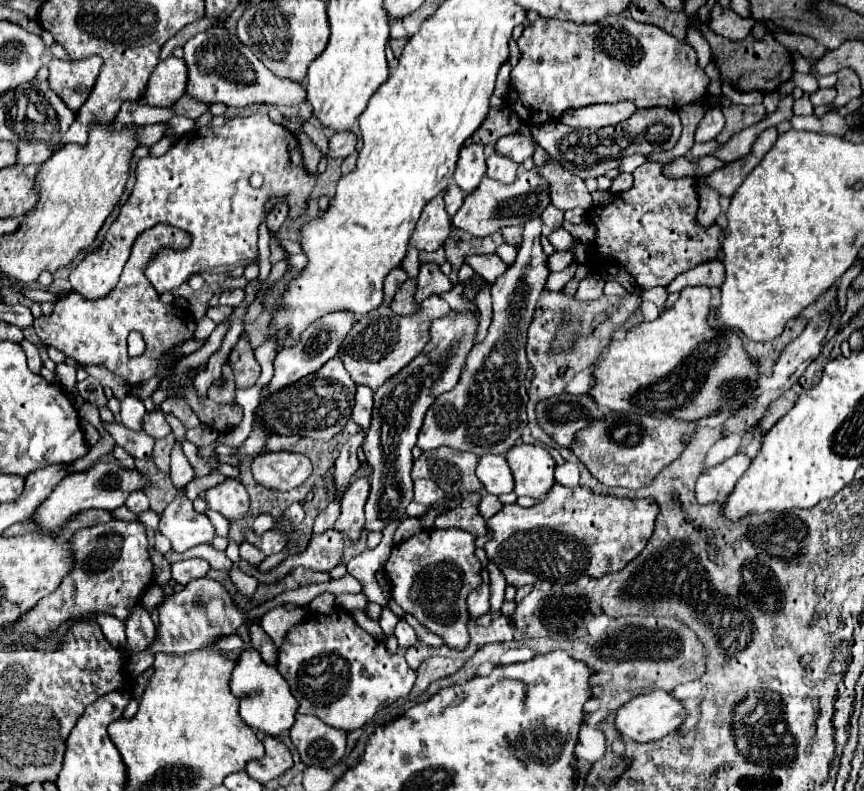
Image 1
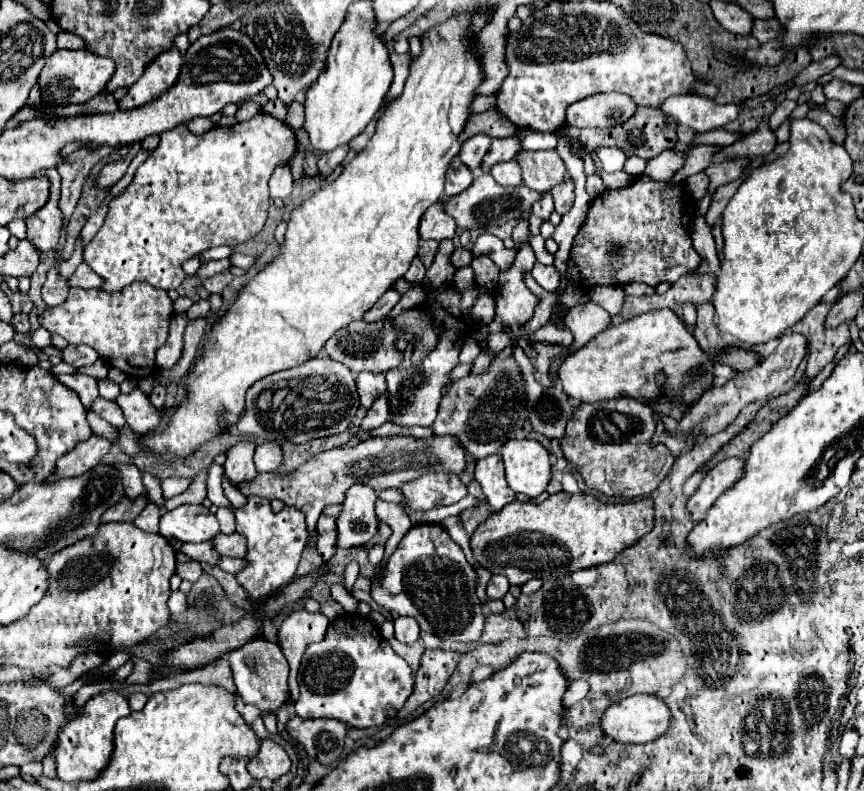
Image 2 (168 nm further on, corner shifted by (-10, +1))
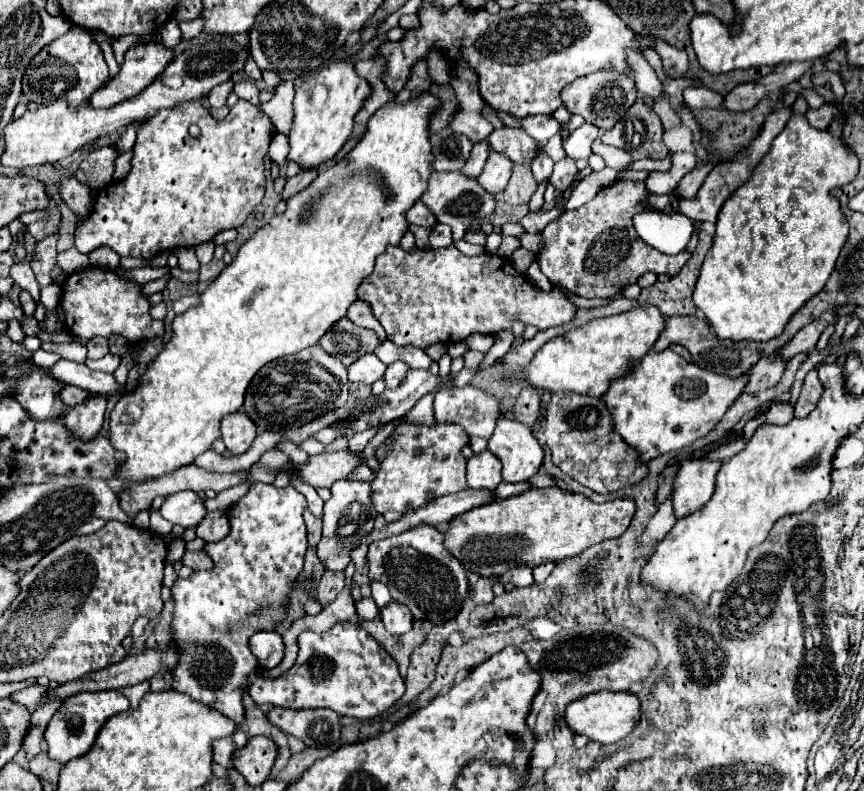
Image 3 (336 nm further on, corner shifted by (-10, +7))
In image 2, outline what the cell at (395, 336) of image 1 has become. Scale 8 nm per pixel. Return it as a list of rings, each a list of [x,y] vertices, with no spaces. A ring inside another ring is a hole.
[[[382,319],[376,323],[364,323],[364,321],[352,321],[348,327],[336,331],[330,341],[326,341],[324,351],[338,363],[344,363],[352,373],[360,371],[372,371],[372,373],[386,373],[390,369],[396,369],[402,361],[402,351],[398,351],[392,341],[398,337],[398,331],[392,327],[392,319]]]

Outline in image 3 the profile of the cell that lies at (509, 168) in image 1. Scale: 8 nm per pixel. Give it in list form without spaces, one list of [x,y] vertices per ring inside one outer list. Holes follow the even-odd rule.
[[[490,153],[490,159],[488,159],[484,171],[480,173],[478,183],[486,191],[498,195],[498,193],[502,193],[506,189],[510,177],[512,177],[512,169],[514,169],[514,163],[506,155]]]

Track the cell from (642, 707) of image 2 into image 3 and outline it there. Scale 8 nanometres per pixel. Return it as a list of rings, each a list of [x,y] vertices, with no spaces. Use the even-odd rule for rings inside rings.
[[[628,691],[590,693],[590,695],[570,703],[566,709],[568,727],[574,733],[586,735],[590,741],[598,741],[598,743],[616,743],[616,741],[628,737],[634,731],[638,721],[640,721],[640,699]]]

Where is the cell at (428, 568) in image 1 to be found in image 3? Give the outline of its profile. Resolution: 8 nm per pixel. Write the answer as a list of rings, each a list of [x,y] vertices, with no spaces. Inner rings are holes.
[[[430,525],[372,543],[368,549],[368,567],[370,581],[384,583],[392,599],[406,605],[416,621],[442,625],[458,615],[468,595],[466,567],[444,547],[444,533]]]

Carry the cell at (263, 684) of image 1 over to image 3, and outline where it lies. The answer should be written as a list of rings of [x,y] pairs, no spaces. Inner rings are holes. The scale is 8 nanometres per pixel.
[[[258,631],[248,645],[258,659],[260,669],[274,669],[284,657],[284,643],[276,631]]]

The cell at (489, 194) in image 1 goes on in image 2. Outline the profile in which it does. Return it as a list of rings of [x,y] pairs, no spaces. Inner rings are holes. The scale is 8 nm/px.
[[[478,175],[472,185],[462,191],[460,195],[448,197],[442,201],[444,211],[456,221],[456,225],[460,229],[488,229],[488,227],[498,227],[506,221],[520,219],[522,211],[530,211],[532,203],[540,199],[540,193],[528,189],[526,185],[518,185],[518,187],[500,187],[496,185],[496,181],[492,181],[492,175]]]

